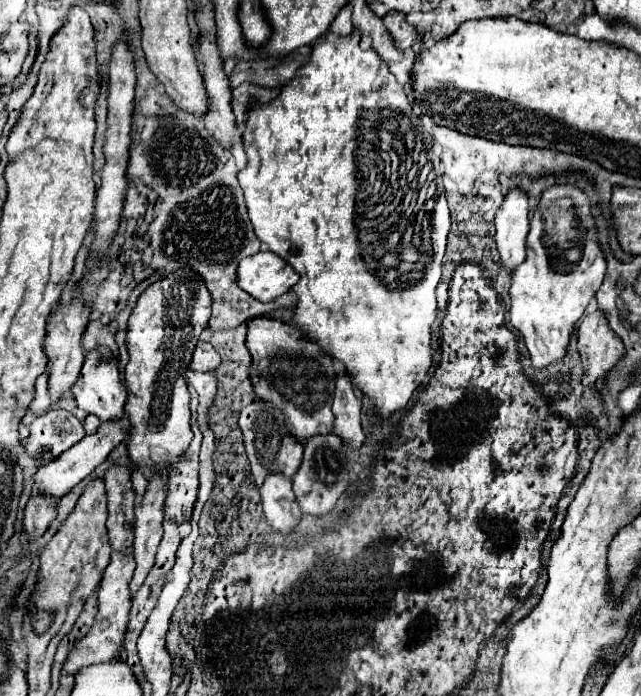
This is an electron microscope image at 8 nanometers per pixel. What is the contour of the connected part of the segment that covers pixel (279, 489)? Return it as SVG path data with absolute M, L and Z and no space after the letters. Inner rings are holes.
M272 473L270 477L266 477L264 485L258 491L262 495L268 525L280 531L282 535L290 535L302 519L302 511L292 491L292 481Z

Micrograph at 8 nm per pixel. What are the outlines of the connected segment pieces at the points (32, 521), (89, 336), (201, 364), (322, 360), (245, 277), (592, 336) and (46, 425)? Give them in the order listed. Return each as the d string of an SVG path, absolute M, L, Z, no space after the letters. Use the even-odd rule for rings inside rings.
M32 495L26 509L24 509L24 539L36 541L44 535L48 525L56 517L56 499L46 495Z
M90 321L84 335L82 335L82 345L86 351L94 351L100 347L110 349L112 357L118 355L118 347L114 341L114 333L108 329L108 325L102 325L100 321Z
M200 341L192 353L192 361L190 361L190 369L194 371L214 371L220 363L220 357L216 353L216 349L208 343L208 341Z
M256 317L248 321L246 347L252 355L250 379L254 391L262 401L268 401L282 411L290 435L306 443L308 437L330 433L334 423L332 397L336 379L332 359L322 353L316 343L302 339L302 333L294 325L272 317Z
M258 251L238 265L238 287L262 303L288 293L296 281L298 273L272 251Z
M594 311L588 313L578 327L578 351L584 367L582 383L586 387L594 387L598 377L606 377L606 373L624 355L624 345L610 325L606 325L606 317Z
M50 409L30 423L30 435L24 449L40 465L46 465L76 445L84 435L82 423L72 413L64 409Z

